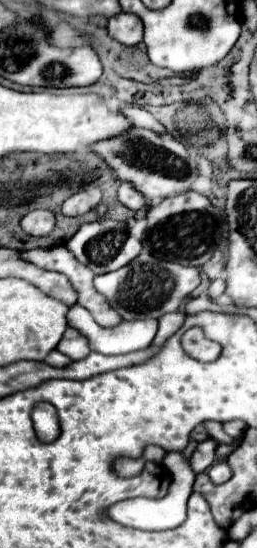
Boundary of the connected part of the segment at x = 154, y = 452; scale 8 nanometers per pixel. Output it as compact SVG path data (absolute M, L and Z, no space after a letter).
M145 447L145 453L143 453L143 459L145 461L153 461L153 463L163 463L163 457L165 457L165 449L161 447Z

